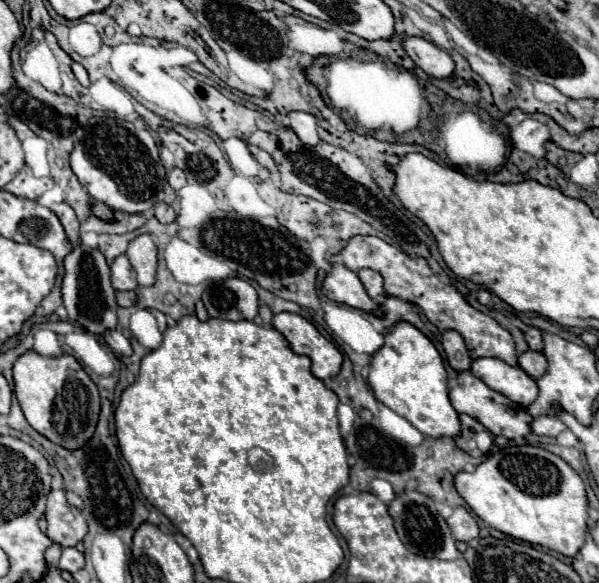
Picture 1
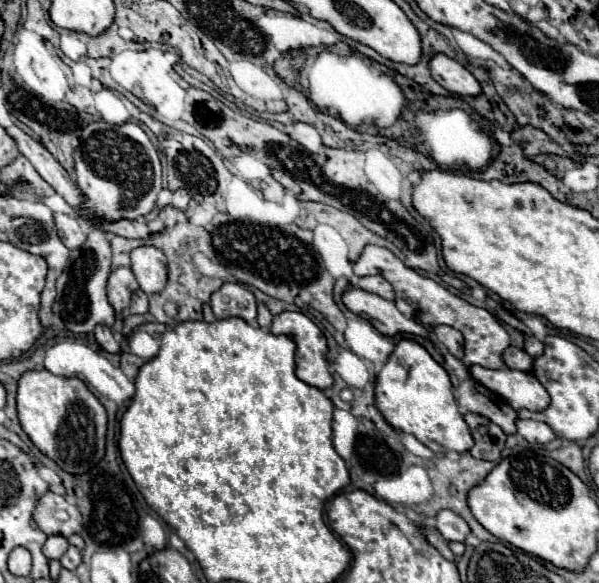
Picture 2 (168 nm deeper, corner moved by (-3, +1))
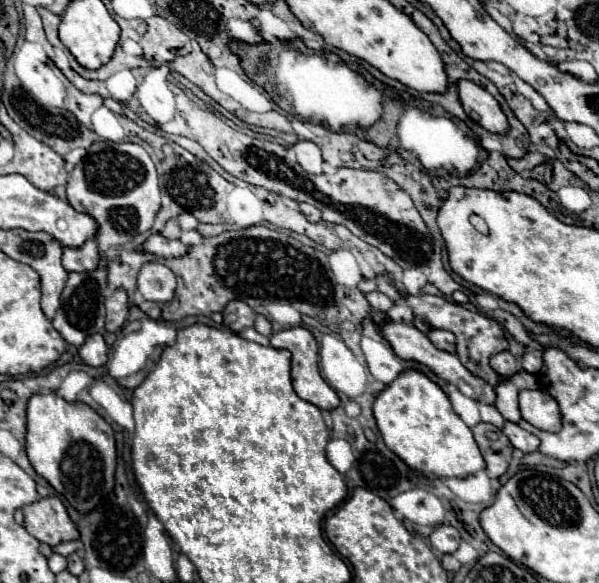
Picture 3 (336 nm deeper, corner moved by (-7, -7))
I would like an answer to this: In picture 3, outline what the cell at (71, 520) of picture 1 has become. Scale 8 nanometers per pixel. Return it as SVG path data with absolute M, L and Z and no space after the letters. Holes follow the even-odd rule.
M57 496L41 498L23 506L21 510L25 516L25 530L39 542L55 546L79 538L75 524L71 522L63 502Z

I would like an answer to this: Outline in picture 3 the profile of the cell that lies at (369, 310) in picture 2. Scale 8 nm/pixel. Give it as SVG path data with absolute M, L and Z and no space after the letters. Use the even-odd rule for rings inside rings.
M389 320L389 322L381 324L381 332L383 332L385 340L391 344L391 348L395 350L395 354L397 354L399 358L427 366L427 368L429 368L435 376L439 376L441 380L445 380L445 382L449 382L449 384L455 384L455 386L461 390L461 394L465 394L467 398L473 398L473 400L477 400L477 402L481 402L481 404L491 404L491 406L495 404L497 394L495 394L495 388L493 388L491 384L483 382L483 378L475 378L475 374L471 374L471 372L459 362L457 354L449 354L449 352L443 352L443 350L435 348L435 346L429 342L429 338L427 338L423 332L419 332L415 326L407 326L405 322L393 322L393 320Z

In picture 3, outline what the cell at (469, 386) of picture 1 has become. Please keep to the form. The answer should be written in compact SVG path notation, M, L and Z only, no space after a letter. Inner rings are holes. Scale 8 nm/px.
M479 404L479 412L481 412L481 420L483 420L483 422L489 422L489 424L493 424L493 426L497 426L497 428L501 428L501 426L505 424L503 416L499 414L499 410L497 410L495 406Z

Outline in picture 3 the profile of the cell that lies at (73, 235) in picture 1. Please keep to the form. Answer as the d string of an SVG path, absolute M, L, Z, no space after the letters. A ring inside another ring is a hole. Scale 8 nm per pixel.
M95 240L81 248L63 248L63 268L67 272L93 272L99 266L99 248Z

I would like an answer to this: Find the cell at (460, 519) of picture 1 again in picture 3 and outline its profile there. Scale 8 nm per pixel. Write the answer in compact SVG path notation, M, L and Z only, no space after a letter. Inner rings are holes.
M441 524L429 536L429 544L431 544L433 550L437 550L441 554L453 554L461 544L461 536L459 536L457 528Z

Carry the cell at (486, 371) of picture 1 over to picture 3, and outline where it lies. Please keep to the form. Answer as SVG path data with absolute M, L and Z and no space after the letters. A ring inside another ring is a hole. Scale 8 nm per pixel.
M521 390L519 392L519 410L523 420L545 432L561 430L561 410L555 398L543 390Z

